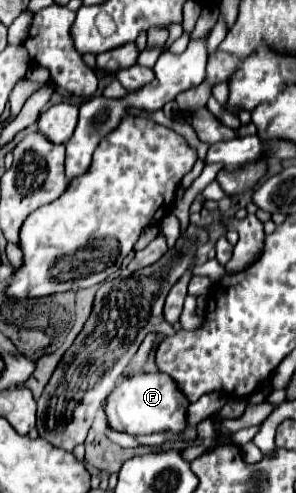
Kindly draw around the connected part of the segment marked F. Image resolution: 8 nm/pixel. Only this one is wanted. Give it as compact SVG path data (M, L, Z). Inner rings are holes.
M136 373L124 379L112 395L106 399L106 415L112 429L124 431L128 435L146 435L146 433L160 433L172 431L180 435L188 429L188 399L180 391L178 383L172 381L170 375L164 373Z

